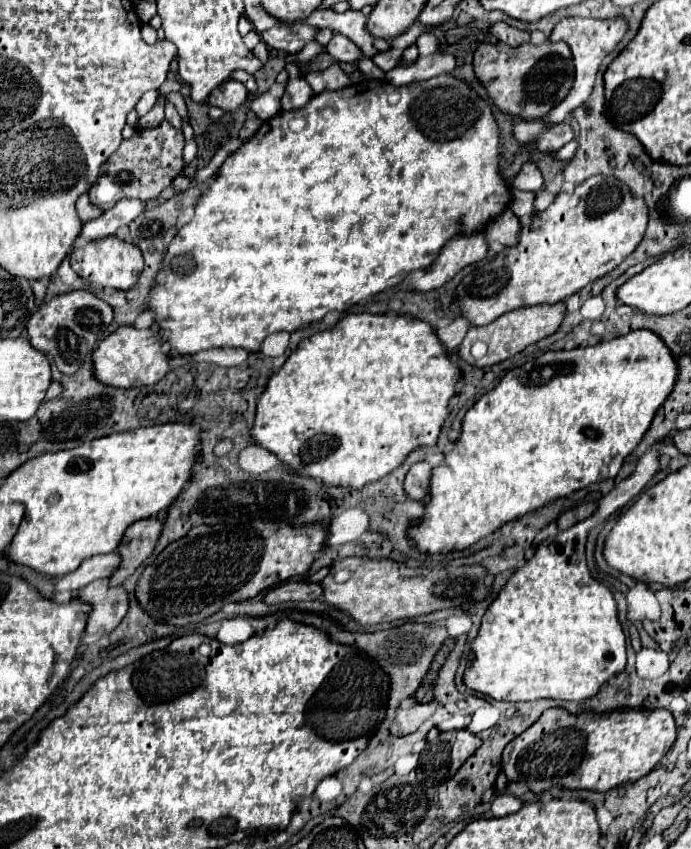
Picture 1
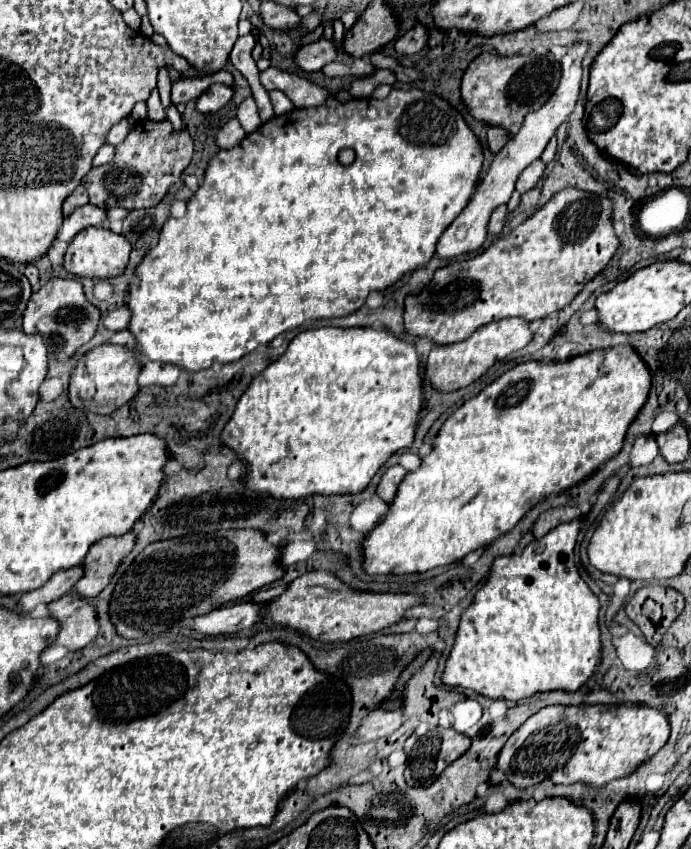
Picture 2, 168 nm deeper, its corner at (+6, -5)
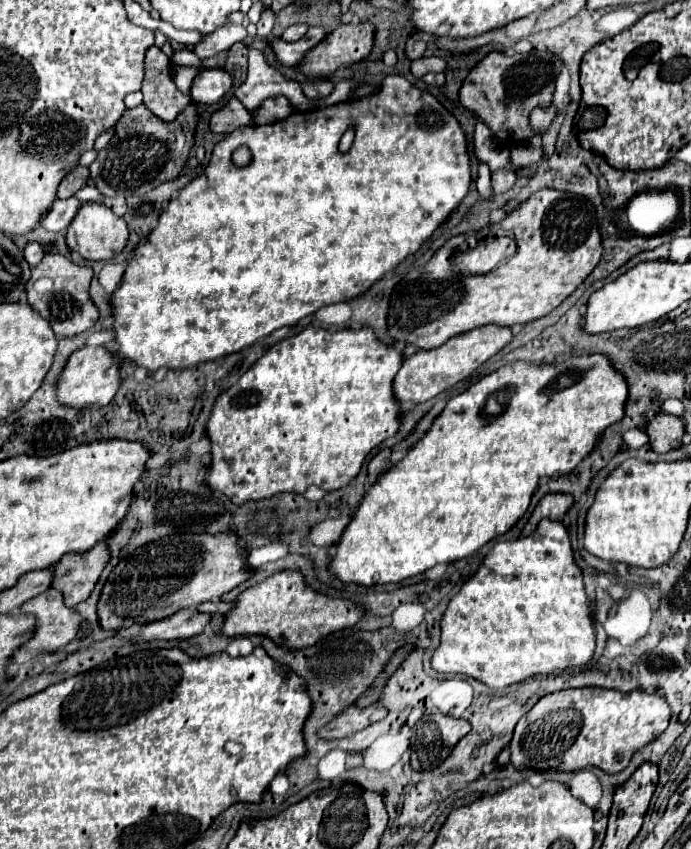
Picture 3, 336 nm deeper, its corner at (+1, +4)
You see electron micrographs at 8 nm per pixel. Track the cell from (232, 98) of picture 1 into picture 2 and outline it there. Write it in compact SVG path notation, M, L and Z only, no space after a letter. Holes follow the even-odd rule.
M212 84L206 92L202 92L202 96L196 100L196 110L202 114L208 112L218 112L220 108L224 108L232 98L232 88L226 84Z

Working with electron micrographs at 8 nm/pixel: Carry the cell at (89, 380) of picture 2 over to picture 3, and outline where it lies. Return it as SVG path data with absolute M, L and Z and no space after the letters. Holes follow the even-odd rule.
M81 347L69 357L61 373L61 381L57 385L57 397L61 403L73 405L75 409L85 407L99 409L109 405L109 401L117 395L121 381L123 379L119 373L119 363L115 361L113 353L109 353L105 347Z

